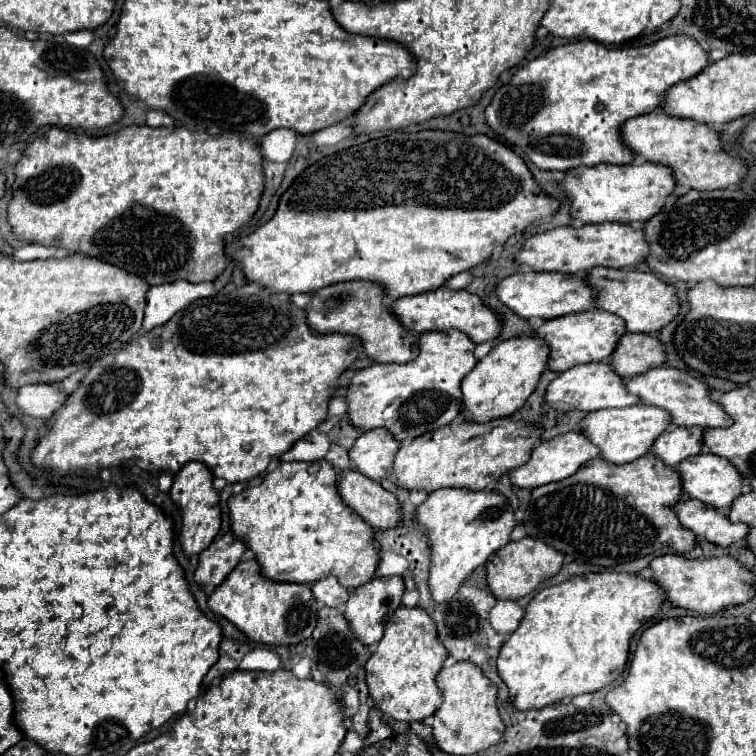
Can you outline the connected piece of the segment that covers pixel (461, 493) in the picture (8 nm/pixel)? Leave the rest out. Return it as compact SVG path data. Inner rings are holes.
M435 490L417 506L415 524L425 528L431 548L429 592L437 604L443 604L453 598L475 568L485 564L495 550L509 542L515 516L507 500L497 492L481 490L477 494L465 494L465 490Z

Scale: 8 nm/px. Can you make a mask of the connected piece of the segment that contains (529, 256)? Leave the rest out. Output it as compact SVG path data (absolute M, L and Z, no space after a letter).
M601 224L601 226L561 226L541 234L535 234L525 240L523 248L517 252L515 262L521 268L531 268L533 272L561 272L561 274L585 274L595 266L607 268L625 268L635 266L637 262L645 260L645 238L641 238L641 230L627 226L627 224Z

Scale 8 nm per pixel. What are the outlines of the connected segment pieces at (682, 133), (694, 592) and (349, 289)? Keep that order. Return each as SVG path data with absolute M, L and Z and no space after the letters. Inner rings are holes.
M649 112L645 116L629 118L621 126L621 140L635 156L673 168L677 184L689 186L693 190L715 190L729 184L739 184L747 172L743 162L721 150L719 134L715 130L693 120L667 116L665 112Z
M663 554L649 564L651 580L663 588L665 600L671 606L679 606L701 616L713 614L731 604L743 604L753 598L753 574L745 570L731 556L719 556L709 560L687 560L679 554Z
M343 282L327 286L315 294L311 294L309 304L305 306L307 324L315 334L349 334L361 340L361 348L369 362L375 364L405 364L417 356L417 336L407 332L403 338L405 328L399 326L397 318L391 314L389 304L385 302L385 294L381 286L373 282Z

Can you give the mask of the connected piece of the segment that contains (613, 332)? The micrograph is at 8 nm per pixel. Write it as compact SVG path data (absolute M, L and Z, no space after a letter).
M587 310L587 312L551 318L545 320L539 330L533 332L533 336L545 340L545 344L549 346L547 368L553 372L565 372L575 364L607 360L623 334L625 334L625 322L619 316L601 310Z

